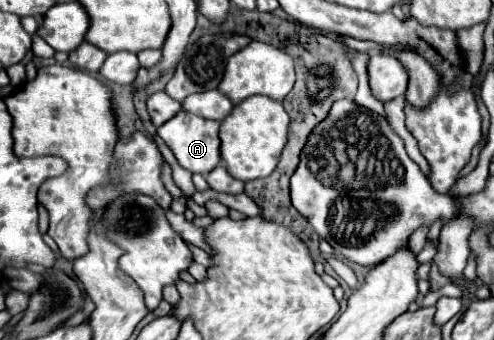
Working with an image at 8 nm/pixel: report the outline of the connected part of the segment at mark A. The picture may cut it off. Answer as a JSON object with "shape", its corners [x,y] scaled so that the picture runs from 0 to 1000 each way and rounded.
{"shape":[[[370,324],[358,329],[358,341],[350,341],[346,353],[338,353],[334,365],[326,365],[318,376],[318,394],[330,406],[330,418],[346,435],[346,447],[354,453],[358,476],[383,500],[387,512],[423,512],[443,476],[443,359],[435,353],[415,353],[415,347],[403,347],[395,335],[374,335]]]}

